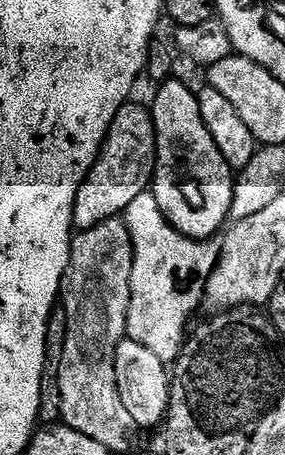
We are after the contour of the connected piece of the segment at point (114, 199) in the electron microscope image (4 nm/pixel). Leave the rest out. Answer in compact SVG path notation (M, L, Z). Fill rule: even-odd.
M135 100L121 107L109 128L103 147L89 176L81 184L73 208L74 229L88 230L110 218L117 218L137 200L148 193L155 173L155 129L151 111L146 105L138 106Z

